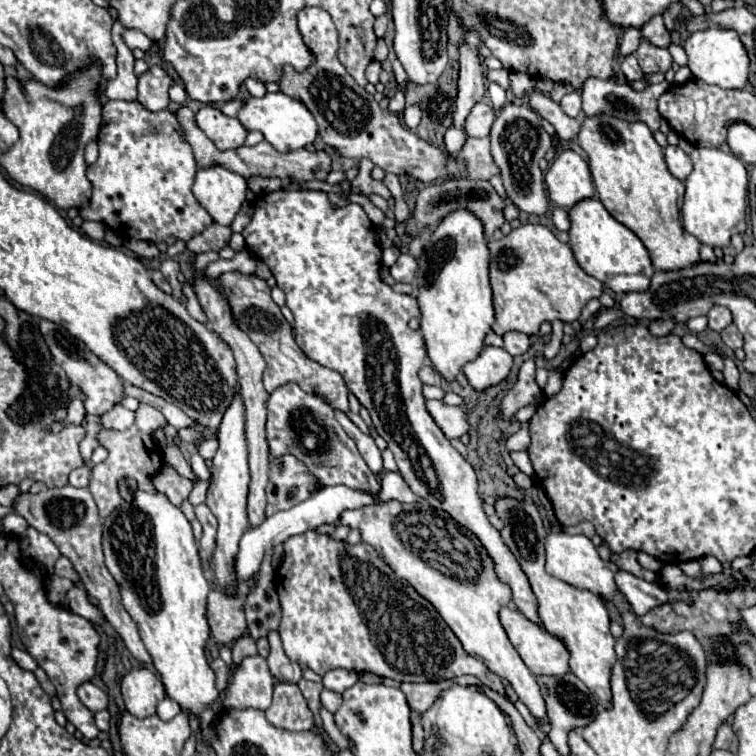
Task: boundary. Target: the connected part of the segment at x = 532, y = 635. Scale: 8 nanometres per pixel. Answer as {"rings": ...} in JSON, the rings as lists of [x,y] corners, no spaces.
{"rings":[[[501,608],[499,618],[501,618],[501,624],[503,624],[503,628],[505,628],[511,644],[515,646],[515,650],[519,652],[519,656],[523,658],[523,662],[527,664],[527,668],[535,676],[541,676],[541,674],[563,676],[563,674],[569,672],[569,648],[565,646],[565,642],[561,638],[553,636],[541,624],[529,620],[527,616],[523,616],[515,608]]]}

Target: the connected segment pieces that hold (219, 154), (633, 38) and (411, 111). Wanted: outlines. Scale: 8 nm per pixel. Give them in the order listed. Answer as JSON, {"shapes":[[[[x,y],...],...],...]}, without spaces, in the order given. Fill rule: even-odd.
{"shapes":[[[[181,106],[177,112],[175,112],[177,120],[179,120],[179,126],[185,134],[185,140],[191,144],[193,148],[193,154],[195,154],[195,162],[199,168],[211,168],[211,166],[223,166],[231,172],[237,172],[241,174],[245,180],[249,180],[251,176],[263,176],[263,178],[289,178],[291,184],[295,186],[301,186],[301,184],[307,184],[307,182],[313,182],[313,180],[321,180],[325,182],[327,180],[327,174],[331,172],[331,156],[327,152],[321,152],[321,150],[315,150],[315,152],[309,152],[309,150],[299,150],[299,152],[287,152],[287,154],[281,154],[281,152],[275,152],[275,148],[271,144],[267,144],[265,140],[259,142],[257,146],[239,146],[235,150],[219,150],[215,148],[213,140],[209,140],[197,126],[195,126],[195,116],[193,116],[193,110],[187,108],[187,106]]],[[[627,28],[623,34],[623,40],[621,40],[621,46],[619,46],[619,58],[633,54],[637,50],[639,42],[641,42],[641,30],[639,28]]],[[[411,104],[403,110],[403,122],[407,124],[407,128],[417,128],[421,122],[421,108],[417,104]]]]}

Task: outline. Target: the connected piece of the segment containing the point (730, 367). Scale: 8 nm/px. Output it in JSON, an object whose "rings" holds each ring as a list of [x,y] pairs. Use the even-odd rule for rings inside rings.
{"rings":[[[725,356],[725,368],[723,368],[723,378],[725,378],[725,384],[731,388],[731,390],[737,390],[737,382],[739,382],[739,370],[737,370],[737,364],[731,356]]]}

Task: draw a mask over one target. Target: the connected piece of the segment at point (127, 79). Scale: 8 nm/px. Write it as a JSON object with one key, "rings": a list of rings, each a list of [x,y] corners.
{"rings":[[[119,22],[113,24],[113,42],[117,46],[117,78],[107,84],[107,98],[117,100],[137,100],[137,76],[133,74],[135,58],[123,40],[123,26]]]}

